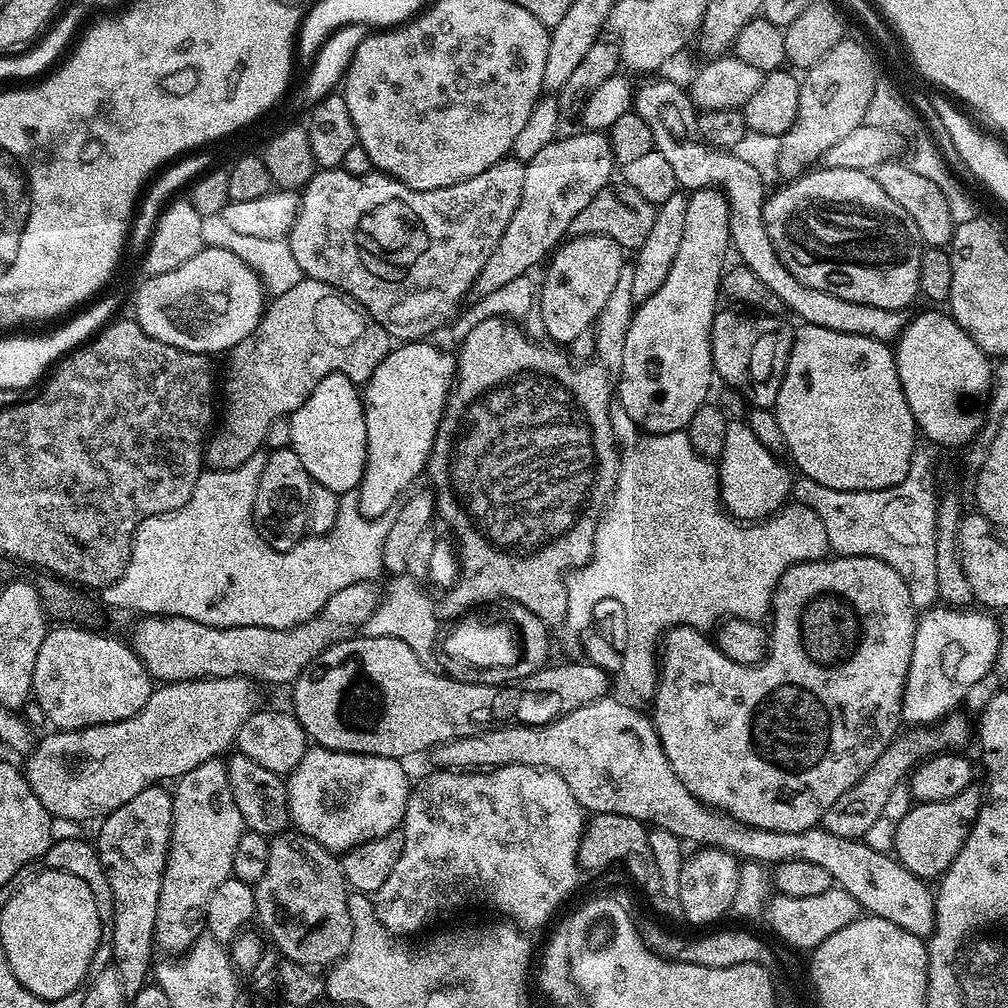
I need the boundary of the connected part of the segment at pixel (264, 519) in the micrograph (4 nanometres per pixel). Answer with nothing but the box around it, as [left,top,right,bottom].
[252,446,313,551]

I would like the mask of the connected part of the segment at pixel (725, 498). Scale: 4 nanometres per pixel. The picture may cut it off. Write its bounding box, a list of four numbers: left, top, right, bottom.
[718,418,794,522]

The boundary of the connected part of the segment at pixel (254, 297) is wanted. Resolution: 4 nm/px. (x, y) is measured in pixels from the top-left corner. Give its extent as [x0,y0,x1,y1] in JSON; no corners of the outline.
[136,246,264,354]

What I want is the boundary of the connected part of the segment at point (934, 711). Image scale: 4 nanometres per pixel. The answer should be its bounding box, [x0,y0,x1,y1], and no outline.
[900,606,1000,726]

